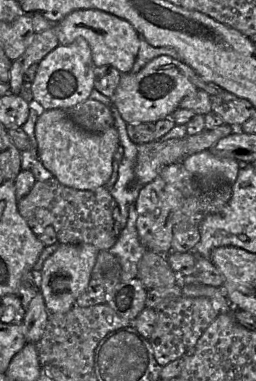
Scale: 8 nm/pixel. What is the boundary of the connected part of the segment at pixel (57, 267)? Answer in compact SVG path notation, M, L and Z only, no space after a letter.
M60 244L43 263L39 273L39 291L50 314L66 313L87 288L99 250L91 244Z

